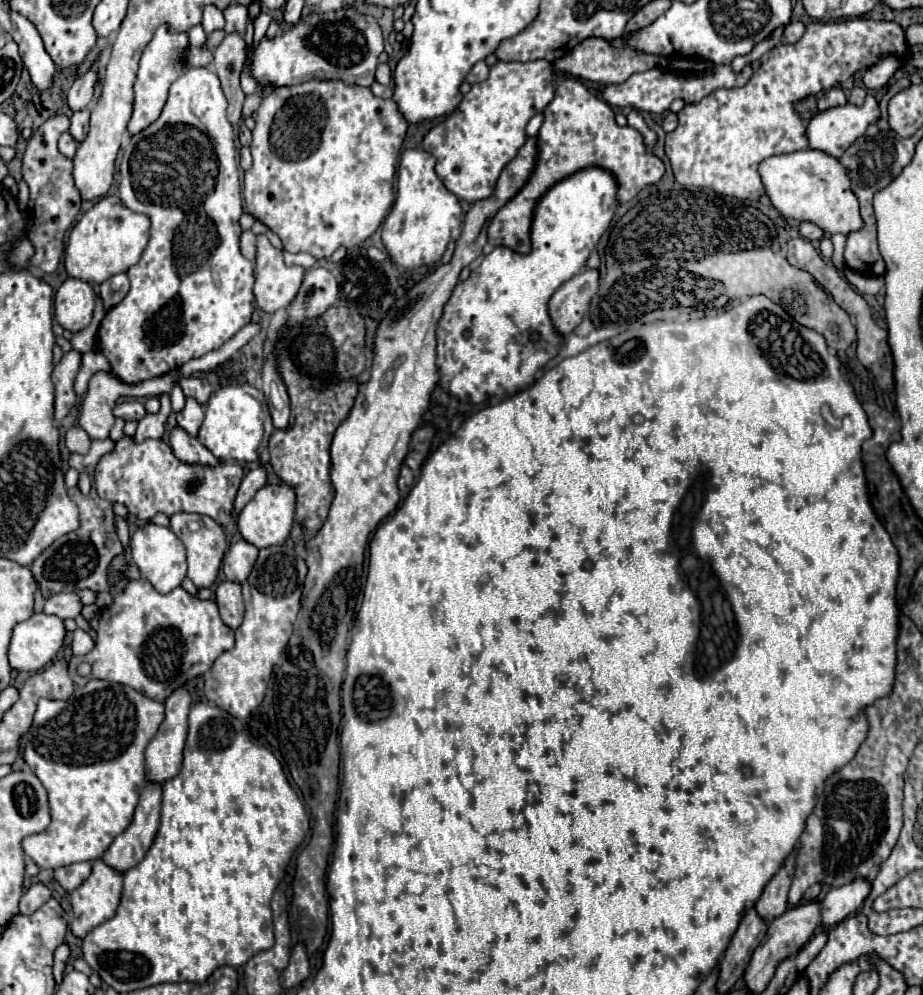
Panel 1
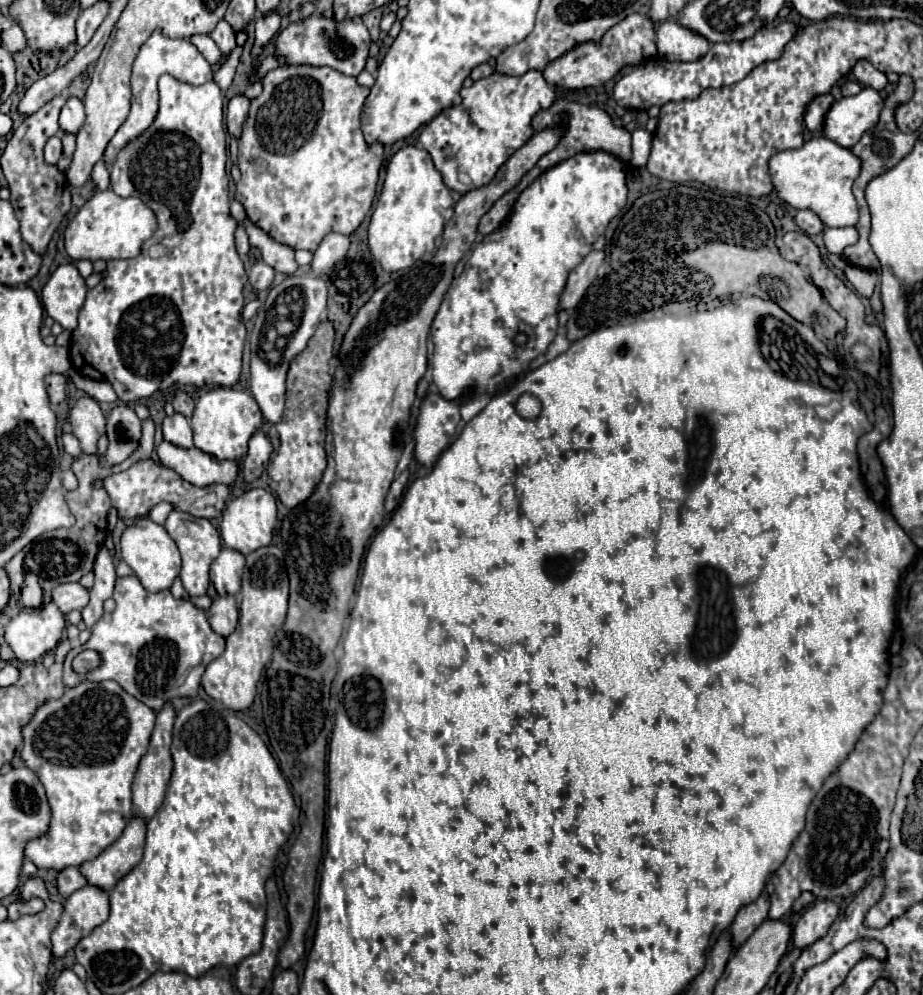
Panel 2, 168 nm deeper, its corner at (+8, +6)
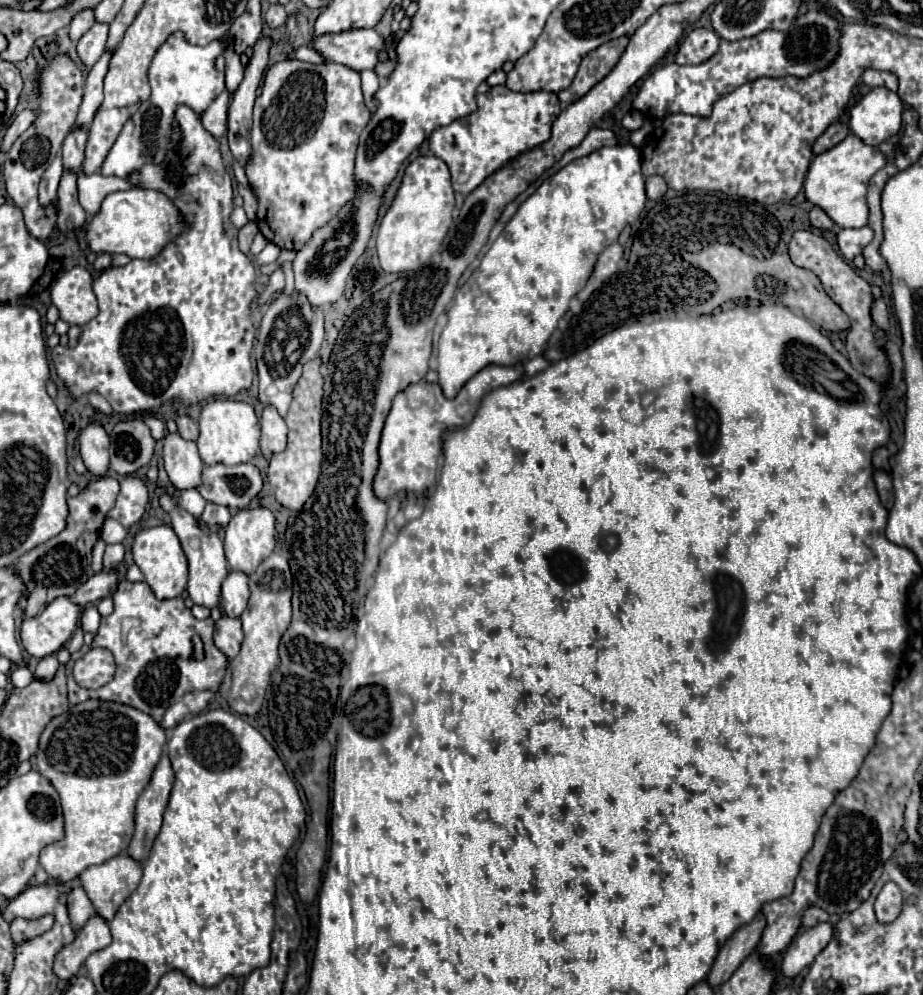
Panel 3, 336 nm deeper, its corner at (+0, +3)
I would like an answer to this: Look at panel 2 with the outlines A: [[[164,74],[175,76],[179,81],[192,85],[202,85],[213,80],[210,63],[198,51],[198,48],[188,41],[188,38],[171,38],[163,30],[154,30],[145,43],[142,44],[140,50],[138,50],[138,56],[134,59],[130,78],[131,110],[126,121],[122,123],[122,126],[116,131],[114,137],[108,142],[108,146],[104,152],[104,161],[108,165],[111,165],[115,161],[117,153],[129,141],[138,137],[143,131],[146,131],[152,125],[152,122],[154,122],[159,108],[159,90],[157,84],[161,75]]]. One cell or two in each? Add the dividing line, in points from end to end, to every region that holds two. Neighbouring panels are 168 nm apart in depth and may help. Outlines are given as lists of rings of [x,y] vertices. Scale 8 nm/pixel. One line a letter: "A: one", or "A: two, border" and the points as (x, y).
A: one

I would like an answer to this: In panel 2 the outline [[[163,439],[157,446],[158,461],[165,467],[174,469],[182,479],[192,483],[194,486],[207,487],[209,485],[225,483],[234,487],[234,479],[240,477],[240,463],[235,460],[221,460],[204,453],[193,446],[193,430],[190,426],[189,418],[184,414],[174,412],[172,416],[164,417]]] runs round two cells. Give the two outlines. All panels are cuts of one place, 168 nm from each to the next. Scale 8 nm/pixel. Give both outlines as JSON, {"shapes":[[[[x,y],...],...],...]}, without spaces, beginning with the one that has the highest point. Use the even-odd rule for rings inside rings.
{"shapes":[[[[174,412],[172,416],[164,417],[163,435],[164,440],[175,446],[193,446],[193,430],[189,418],[184,414]]],[[[166,440],[157,446],[158,461],[174,469],[182,479],[194,486],[225,483],[234,487],[234,479],[240,477],[240,463],[235,460],[221,460],[204,453],[197,447],[180,447]]]]}

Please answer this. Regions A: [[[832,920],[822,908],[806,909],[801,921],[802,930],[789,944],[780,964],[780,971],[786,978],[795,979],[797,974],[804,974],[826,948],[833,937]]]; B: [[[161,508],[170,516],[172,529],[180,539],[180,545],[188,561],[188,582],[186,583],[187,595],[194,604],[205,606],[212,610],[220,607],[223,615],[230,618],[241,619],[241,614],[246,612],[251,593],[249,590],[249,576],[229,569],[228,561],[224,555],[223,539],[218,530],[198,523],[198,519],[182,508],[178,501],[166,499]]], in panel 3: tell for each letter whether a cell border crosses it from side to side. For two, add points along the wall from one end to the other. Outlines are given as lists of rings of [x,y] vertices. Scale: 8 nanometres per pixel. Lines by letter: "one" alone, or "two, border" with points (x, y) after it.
A: two, border (831, 921), (819, 922), (802, 930)
B: two, border (229, 569), (220, 587), (219, 606)

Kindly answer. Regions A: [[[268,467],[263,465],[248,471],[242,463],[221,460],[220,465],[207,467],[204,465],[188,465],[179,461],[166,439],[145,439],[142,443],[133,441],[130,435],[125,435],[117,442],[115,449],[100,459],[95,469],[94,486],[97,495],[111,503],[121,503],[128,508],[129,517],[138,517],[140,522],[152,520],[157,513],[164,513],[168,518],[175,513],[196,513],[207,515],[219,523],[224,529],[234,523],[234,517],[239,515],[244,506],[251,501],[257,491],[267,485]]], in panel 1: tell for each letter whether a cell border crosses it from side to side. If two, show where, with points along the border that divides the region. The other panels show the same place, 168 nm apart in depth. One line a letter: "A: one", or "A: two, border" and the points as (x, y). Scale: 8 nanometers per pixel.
A: two, border (246, 470), (241, 478), (233, 501), (232, 514), (234, 516)

